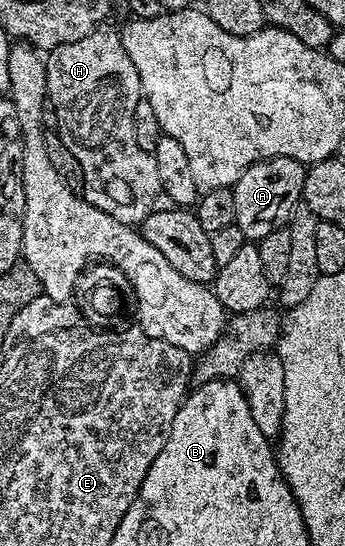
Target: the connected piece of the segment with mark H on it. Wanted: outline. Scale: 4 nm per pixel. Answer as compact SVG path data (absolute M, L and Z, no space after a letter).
M99 26L92 34L80 38L80 42L61 44L45 57L47 90L49 101L55 104L61 131L76 149L82 167L81 195L89 204L104 210L104 214L116 218L120 223L138 226L155 211L159 203L158 196L160 200L162 192L160 170L153 155L140 150L136 142L134 111L144 96L142 79L132 58L128 58L128 50L124 50L121 31L117 27L106 27Z

